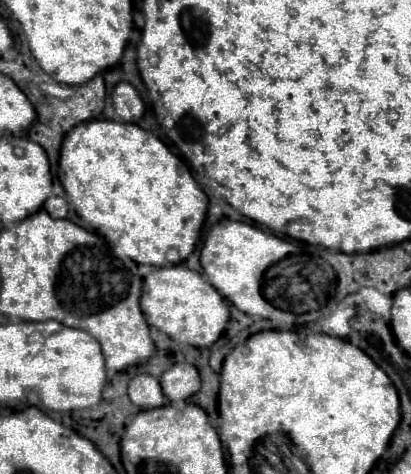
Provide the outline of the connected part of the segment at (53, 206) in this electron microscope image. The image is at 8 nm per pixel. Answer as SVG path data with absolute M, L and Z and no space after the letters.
M56 195L48 197L48 201L44 203L44 209L46 209L52 217L58 217L58 219L62 219L62 217L68 215L68 203L66 203L62 197L56 197Z

